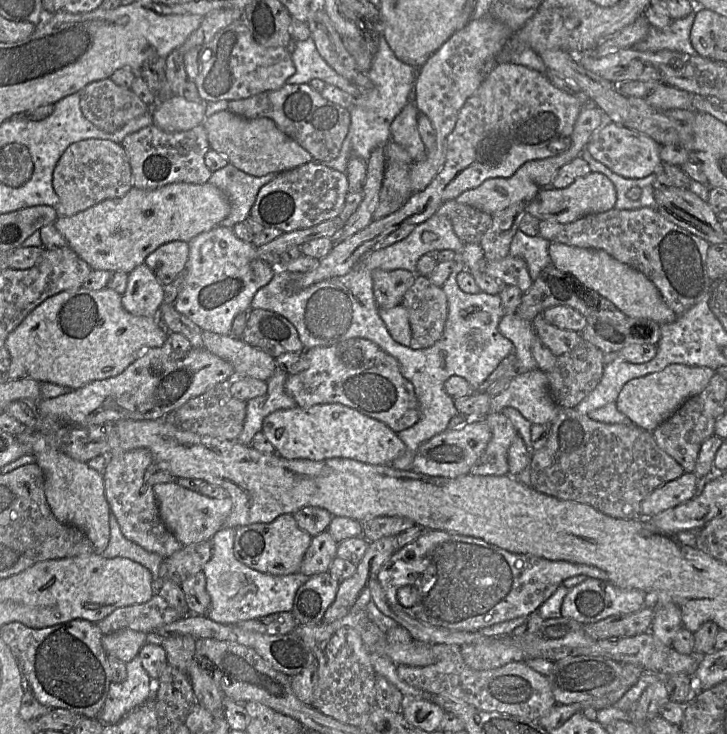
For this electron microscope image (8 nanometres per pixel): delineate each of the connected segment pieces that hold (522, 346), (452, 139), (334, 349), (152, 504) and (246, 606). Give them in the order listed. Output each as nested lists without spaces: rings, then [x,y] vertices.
[[[517,313],[505,314],[499,322],[498,330],[513,343],[520,373],[537,369],[537,362],[531,352],[535,333],[532,322],[522,319]]]
[[[498,61],[459,111],[455,128],[447,136],[445,163],[432,182],[423,191],[412,193],[396,212],[373,219],[366,228],[350,238],[336,242],[314,270],[290,273],[287,292],[297,293],[316,283],[346,275],[362,256],[401,226],[426,221],[444,203],[455,200],[487,179],[509,178],[527,161],[561,154],[572,141],[574,125],[584,106],[581,98],[552,85],[544,73],[508,61]]]
[[[352,338],[331,346],[306,349],[305,353],[309,367],[298,374],[289,375],[285,382],[285,391],[295,400],[297,407],[339,403],[384,423],[395,433],[412,427],[418,421],[418,401],[412,383],[403,376],[399,362],[375,343]]]
[[[138,448],[126,452],[112,452],[107,456],[108,462],[102,474],[105,496],[122,534],[128,540],[164,559],[181,550],[183,545],[162,521],[155,494],[145,481],[146,471],[154,463],[151,452],[145,448]]]
[[[223,527],[210,540],[212,557],[203,568],[206,589],[211,597],[211,606],[206,617],[218,623],[236,625],[241,621],[275,613],[292,612],[297,590],[310,577],[301,573],[273,576],[239,562],[234,556],[235,533],[235,528]]]

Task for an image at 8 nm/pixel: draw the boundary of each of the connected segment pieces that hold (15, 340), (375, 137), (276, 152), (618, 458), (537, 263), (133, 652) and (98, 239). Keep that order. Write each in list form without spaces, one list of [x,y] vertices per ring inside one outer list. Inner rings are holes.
[[[81,287],[77,290],[69,290],[58,293],[46,299],[44,302],[38,305],[30,314],[28,314],[27,317],[22,321],[22,323],[8,335],[5,342],[5,346],[10,354],[10,366],[6,372],[7,377],[10,380],[30,379],[35,380],[39,383],[50,383],[75,390],[91,382],[115,377],[121,374],[145,350],[161,347],[168,339],[169,332],[163,327],[163,324],[160,320],[160,309],[159,318],[135,316],[124,309],[124,307],[122,306],[121,298],[121,294],[108,288],[93,291]]]
[[[383,22],[380,40],[381,44],[379,45],[378,52],[374,56],[371,69],[368,71],[373,86],[369,89],[361,89],[361,97],[355,99],[354,105],[350,108],[350,130],[339,155],[335,159],[316,163],[345,173],[351,157],[360,157],[366,161],[374,149],[383,147],[390,141],[390,125],[392,121],[408,103],[415,101],[415,82],[418,69],[405,64],[395,56],[385,38]]]
[[[226,109],[206,118],[203,125],[210,149],[223,155],[229,164],[255,177],[285,172],[313,160],[306,149],[280,131],[269,118],[247,119]]]
[[[560,408],[557,417],[552,422],[551,431],[546,443],[541,449],[535,451],[530,463],[531,487],[538,492],[561,500],[585,503],[608,516],[620,519],[632,519],[641,517],[640,507],[645,497],[647,497],[655,489],[663,486],[664,484],[672,480],[675,480],[684,473],[685,471],[683,467],[669,454],[659,448],[652,435],[652,432],[644,430],[636,425],[607,424],[598,422],[589,418],[587,414],[582,414],[576,411],[575,408]]]
[[[518,230],[513,236],[509,255],[525,260],[530,277],[534,281],[546,266],[551,264],[549,256],[550,243],[541,236],[528,236]]]
[[[122,629],[103,635],[101,643],[107,655],[127,663],[138,656],[147,639],[148,633]]]
[[[172,183],[153,189],[143,190],[132,187],[124,196],[104,200],[84,211],[69,217],[58,217],[53,223],[65,237],[68,246],[91,267],[92,270],[131,273],[144,263],[146,257],[158,247],[171,241],[189,241],[207,232],[220,223],[230,212],[228,197],[215,185]]]

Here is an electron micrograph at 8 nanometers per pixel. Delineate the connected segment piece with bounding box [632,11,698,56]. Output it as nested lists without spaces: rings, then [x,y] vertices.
[[[692,11],[685,18],[672,20],[668,27],[662,29],[651,26],[646,38],[632,48],[643,52],[671,50],[691,56],[698,55],[690,41],[690,32],[695,15],[696,12]]]

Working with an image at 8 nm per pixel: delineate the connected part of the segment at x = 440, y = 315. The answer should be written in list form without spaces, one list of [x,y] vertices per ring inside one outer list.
[[[417,275],[402,301],[409,314],[412,339],[409,345],[414,350],[429,348],[441,337],[448,315],[447,297],[441,287],[431,283],[428,277]]]

